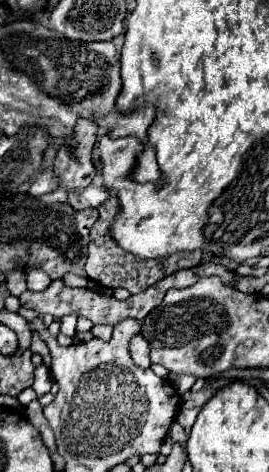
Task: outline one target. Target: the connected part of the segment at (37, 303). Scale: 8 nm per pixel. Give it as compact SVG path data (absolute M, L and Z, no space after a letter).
M199 264L199 266L193 266L193 268L187 268L187 270L177 270L173 272L171 276L159 280L157 284L149 286L145 292L139 292L139 294L133 294L129 296L127 300L117 300L113 296L107 296L107 294L101 294L101 292L95 292L95 290L89 290L89 288L67 288L63 284L63 280L53 280L45 290L41 292L23 292L19 296L19 302L21 306L25 308L31 308L35 310L39 316L45 316L45 314L51 314L55 320L67 316L67 314L79 314L79 316L85 316L89 318L93 324L115 324L115 320L123 320L123 318L137 318L137 320L143 320L147 316L147 312L151 312L151 308L159 306L165 292L169 288L187 288L191 284L195 284L197 280L205 278L205 276L211 276L211 274L217 274L225 284L233 284L233 272L225 270L225 266L221 264Z

